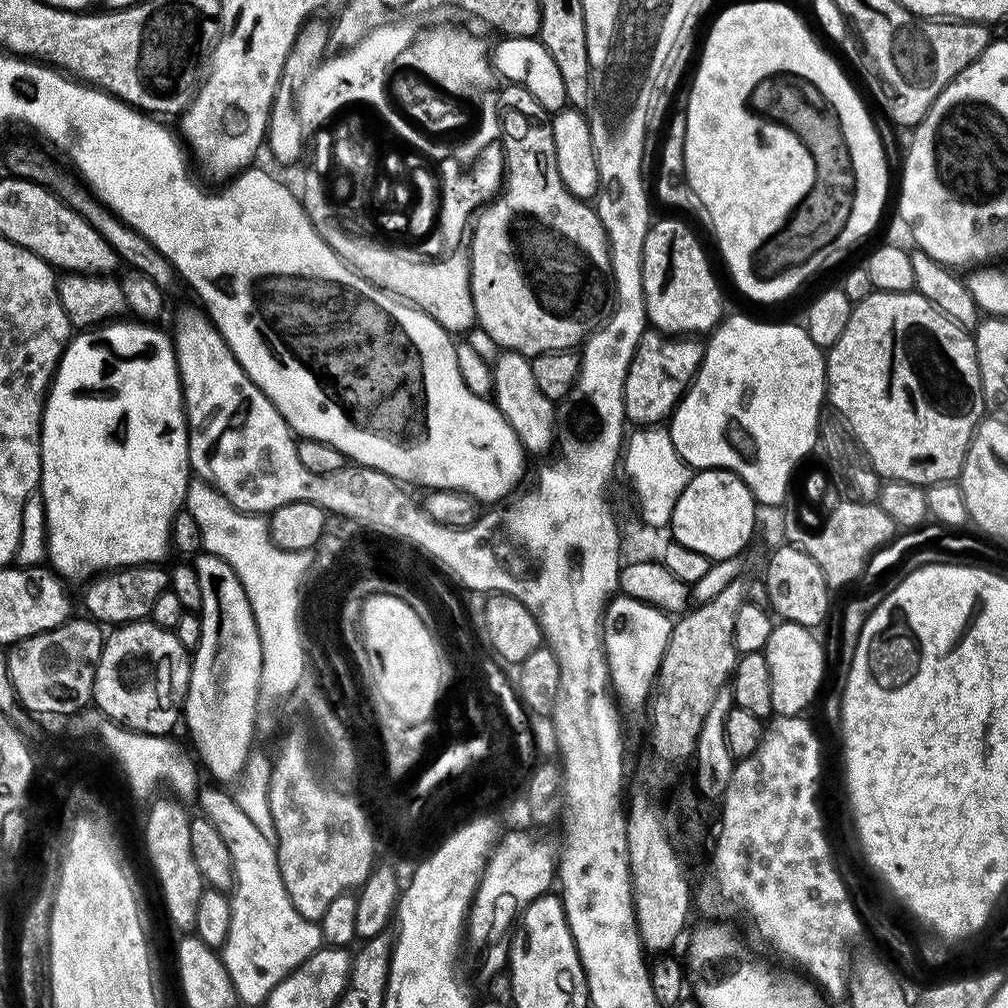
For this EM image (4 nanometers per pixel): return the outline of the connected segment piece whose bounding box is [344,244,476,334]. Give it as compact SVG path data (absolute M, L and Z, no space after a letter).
M364 244L364 248L348 248L348 252L352 252L352 256L347 256L344 261L349 268L391 296L411 304L414 308L420 308L450 334L467 333L476 324L476 310L470 286L470 262L463 251L456 252L453 256L444 254L439 258L417 258L412 254L403 254L397 259L390 252Z

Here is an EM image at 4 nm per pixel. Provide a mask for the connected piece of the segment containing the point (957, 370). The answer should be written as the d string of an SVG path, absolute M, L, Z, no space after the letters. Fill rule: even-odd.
M873 290L853 307L842 338L827 349L826 400L842 414L849 433L877 476L921 486L955 481L964 469L972 433L986 409L975 339L915 290Z

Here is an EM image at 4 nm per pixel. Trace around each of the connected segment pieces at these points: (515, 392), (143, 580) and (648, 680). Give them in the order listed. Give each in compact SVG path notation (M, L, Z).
M504 350L495 357L491 371L491 399L506 422L510 422L514 434L518 434L525 453L544 452L551 444L553 447L558 436L558 408L554 401L542 394L542 390L538 390L531 359L517 352Z
M145 562L134 568L117 568L109 570L87 581L88 589L84 592L84 608L89 617L101 626L119 626L121 624L134 624L138 620L148 620L154 610L154 602L158 602L158 594L169 591L170 576L167 571L160 569L156 562Z
M623 594L609 599L608 607L604 610L604 655L608 657L611 687L621 705L640 708L647 700L649 703L650 693L660 675L660 663L669 631L669 617L653 604L643 604Z

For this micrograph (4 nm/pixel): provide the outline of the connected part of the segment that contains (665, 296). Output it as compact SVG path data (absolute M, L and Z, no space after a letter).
M659 220L649 227L644 243L644 305L648 323L655 331L673 336L711 333L725 315L716 276L695 234L682 221Z

